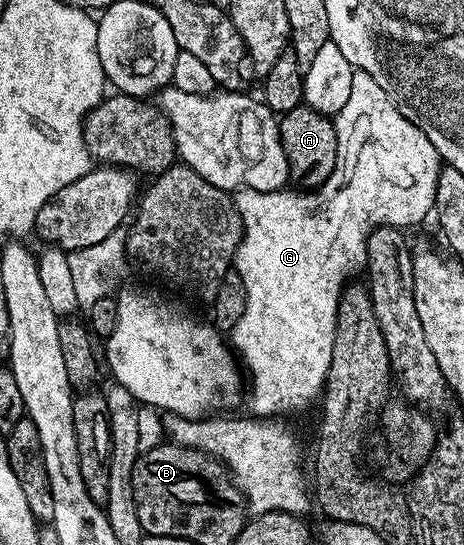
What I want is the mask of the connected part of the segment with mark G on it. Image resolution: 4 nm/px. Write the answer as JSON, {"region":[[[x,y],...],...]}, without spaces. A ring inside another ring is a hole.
{"region":[[[353,72],[350,99],[346,99],[346,107],[342,107],[342,111],[335,114],[334,120],[338,135],[338,159],[334,163],[334,171],[330,171],[330,179],[326,179],[326,183],[322,183],[320,188],[311,191],[296,191],[300,193],[288,193],[289,191],[263,193],[243,188],[234,197],[244,224],[244,237],[236,252],[234,272],[239,275],[246,287],[246,311],[242,311],[242,319],[238,319],[238,323],[230,331],[230,345],[238,354],[247,376],[248,373],[252,376],[252,398],[249,399],[248,405],[252,408],[249,410],[257,417],[274,417],[296,413],[299,409],[306,408],[315,397],[317,400],[321,396],[324,383],[328,380],[330,355],[334,351],[334,331],[338,323],[340,296],[344,294],[346,282],[355,278],[352,276],[359,269],[361,272],[368,264],[368,252],[366,251],[368,234],[374,232],[379,225],[394,225],[398,229],[407,230],[408,225],[416,225],[419,221],[426,220],[428,213],[430,217],[436,207],[436,188],[438,187],[438,175],[442,168],[440,153],[434,147],[434,143],[430,143],[427,135],[417,125],[410,123],[410,119],[406,119],[406,115],[402,115],[402,111],[398,111],[398,107],[386,95],[386,91],[378,83],[378,79],[374,79],[369,73]]]}

